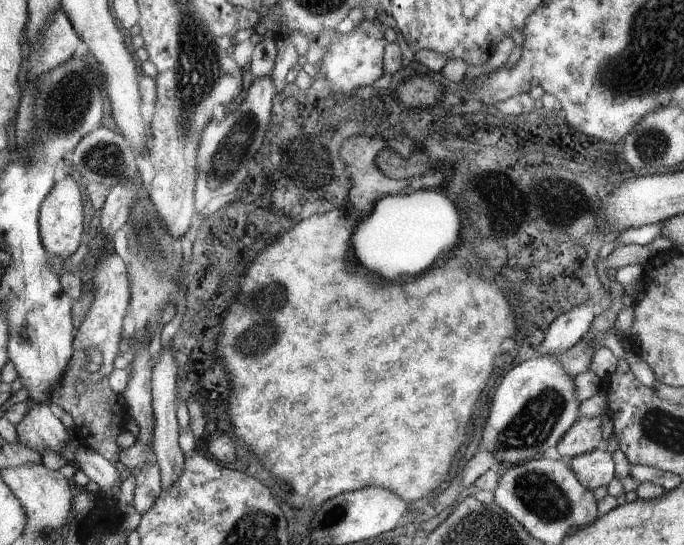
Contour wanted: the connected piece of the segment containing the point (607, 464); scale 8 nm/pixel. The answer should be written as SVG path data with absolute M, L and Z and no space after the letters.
M594 449L566 461L586 488L591 491L600 486L607 486L614 478L614 460L608 451Z

